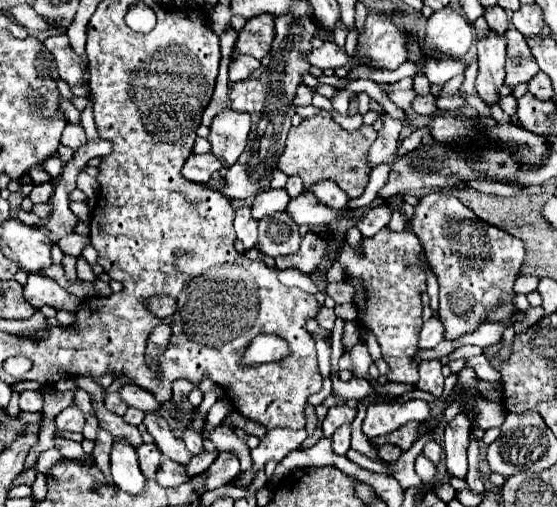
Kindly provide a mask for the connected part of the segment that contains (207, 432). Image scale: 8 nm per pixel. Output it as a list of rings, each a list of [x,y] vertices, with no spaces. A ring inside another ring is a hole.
[[[204,418],[204,424],[202,424],[202,436],[212,440],[214,446],[218,450],[226,450],[226,452],[238,452],[240,456],[240,464],[242,464],[242,472],[250,470],[250,448],[244,444],[244,440],[240,440],[232,428],[226,428],[226,426],[216,426],[216,428],[208,428],[206,424],[206,418]]]

